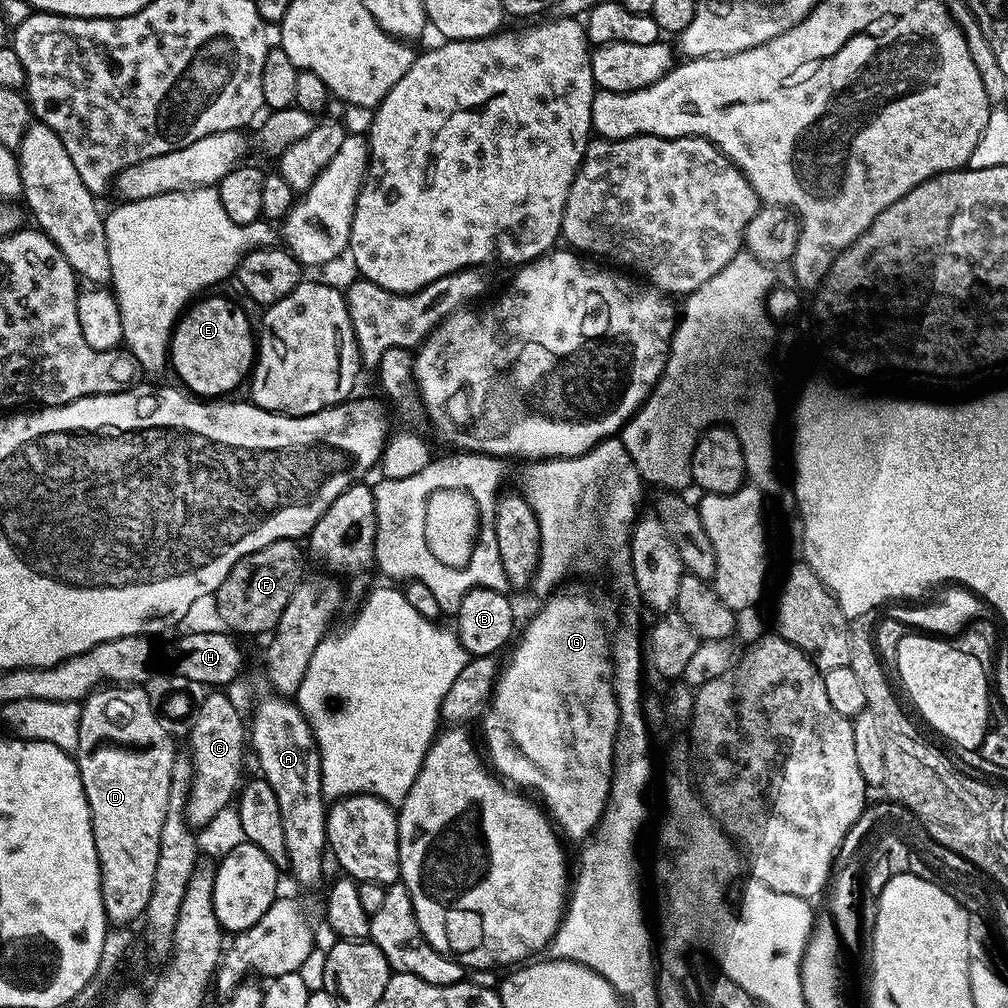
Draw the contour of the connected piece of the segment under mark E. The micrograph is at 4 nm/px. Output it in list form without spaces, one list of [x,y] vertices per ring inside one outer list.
[[[207,296],[189,304],[176,321],[170,345],[170,368],[176,371],[179,383],[189,393],[200,398],[224,398],[235,393],[232,391],[243,380],[245,383],[258,344],[254,339],[254,325],[242,314],[235,299]]]

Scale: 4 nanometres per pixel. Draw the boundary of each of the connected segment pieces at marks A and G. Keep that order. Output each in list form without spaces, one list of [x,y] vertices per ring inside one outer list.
[[[267,694],[250,716],[250,752],[256,755],[259,775],[274,790],[286,842],[286,868],[300,884],[316,884],[326,860],[326,802],[320,793],[320,755],[308,723],[291,699]]]
[[[564,591],[551,593],[552,604],[542,605],[525,626],[520,641],[511,645],[512,653],[491,685],[490,699],[482,716],[484,748],[488,751],[487,763],[497,777],[517,789],[537,792],[552,824],[565,837],[583,842],[592,835],[608,797],[618,721],[612,689],[610,632],[604,629],[604,612],[594,597],[584,592]]]

